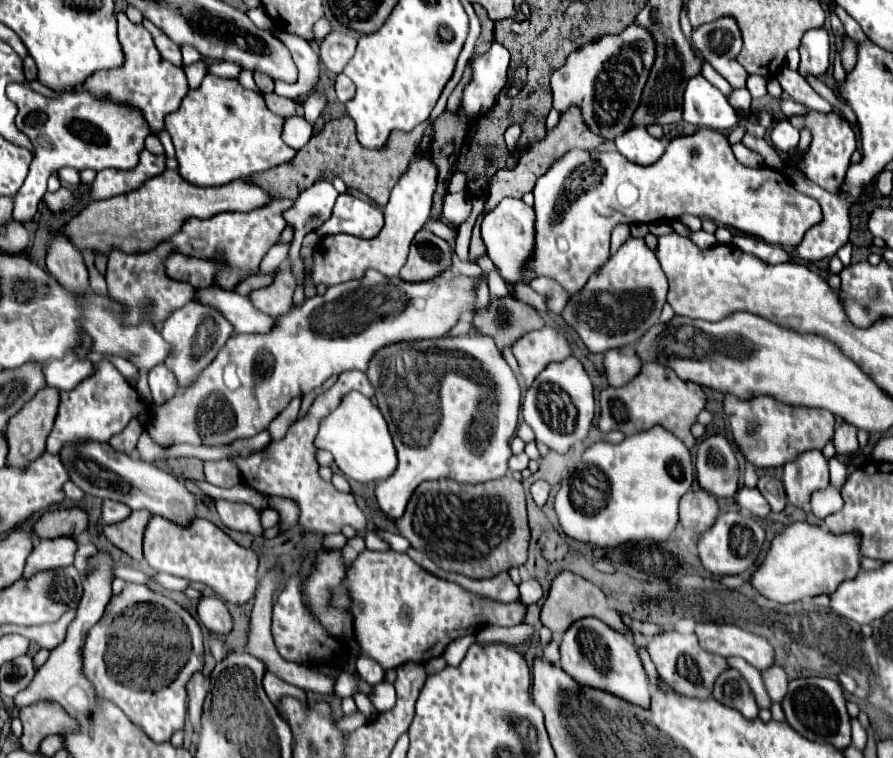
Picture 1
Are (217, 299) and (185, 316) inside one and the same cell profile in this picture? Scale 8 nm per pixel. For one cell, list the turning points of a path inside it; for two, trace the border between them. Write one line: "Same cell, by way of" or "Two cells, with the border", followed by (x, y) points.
Two cells, with the border (193, 300), (202, 303), (202, 305), (207, 305), (212, 309), (216, 309), (218, 313), (221, 313), (230, 322), (230, 325), (234, 327), (235, 334)

